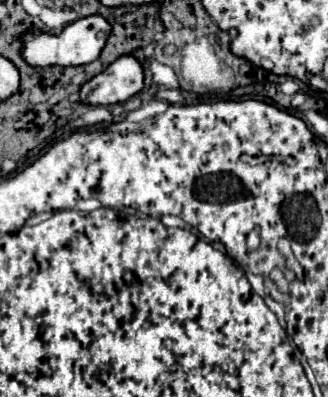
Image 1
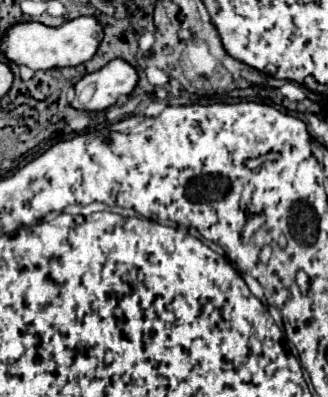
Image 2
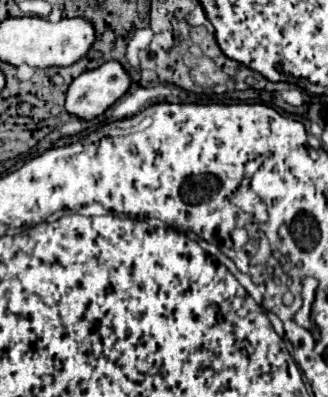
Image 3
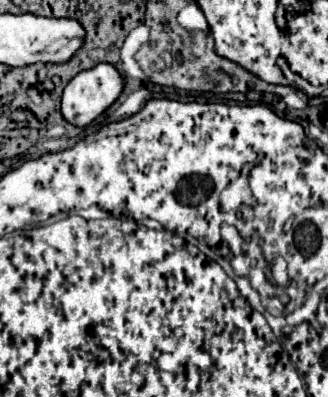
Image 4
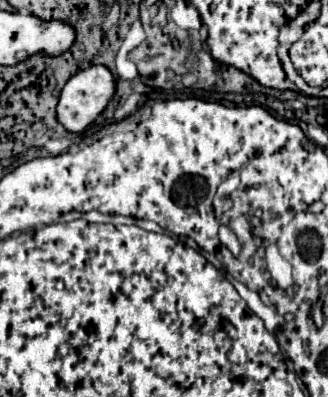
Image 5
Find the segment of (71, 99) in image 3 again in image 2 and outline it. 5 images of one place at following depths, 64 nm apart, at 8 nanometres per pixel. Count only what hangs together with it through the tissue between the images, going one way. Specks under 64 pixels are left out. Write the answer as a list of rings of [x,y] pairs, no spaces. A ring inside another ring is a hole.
[[[114,59],[102,70],[84,76],[76,84],[76,100],[72,102],[72,106],[88,112],[106,110],[120,98],[129,96],[136,84],[136,68],[122,59]]]

